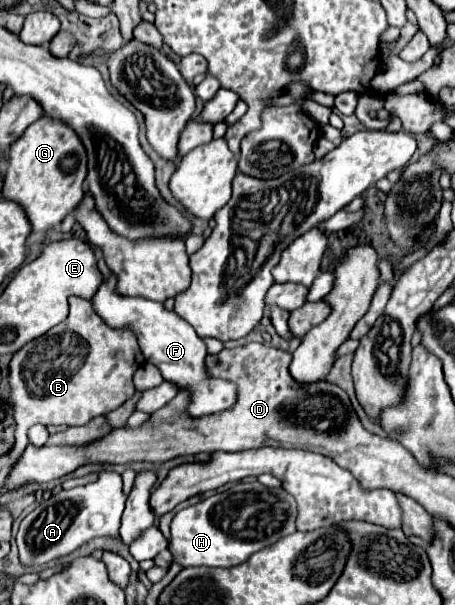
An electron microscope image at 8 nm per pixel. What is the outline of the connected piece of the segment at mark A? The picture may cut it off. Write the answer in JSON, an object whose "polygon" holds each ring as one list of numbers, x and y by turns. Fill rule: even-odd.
{"polygon":[[102,472,94,484,76,486,72,490,62,490,46,502,40,502,22,522,16,534,20,564,22,566,44,566,50,560,72,554,82,542,94,536,120,538,120,516,124,512,126,496,122,492,122,476,116,472]]}

